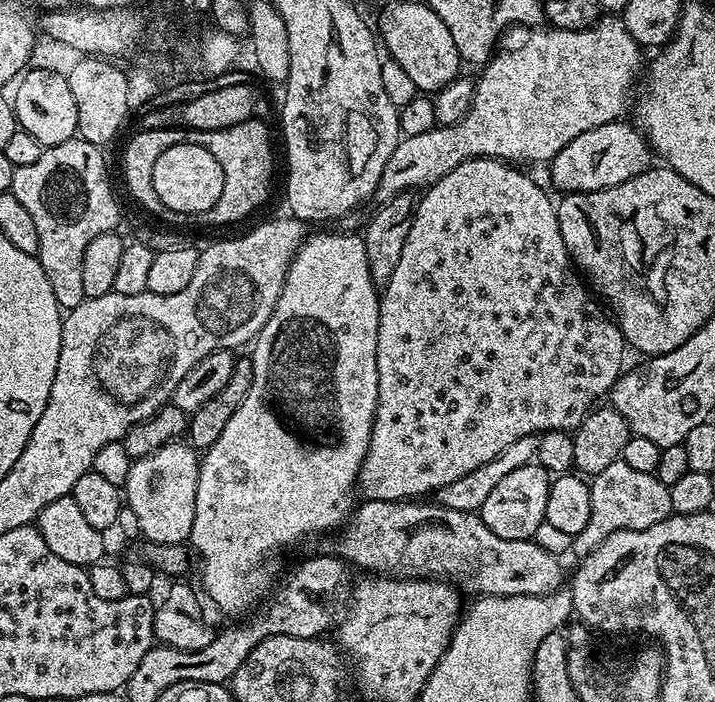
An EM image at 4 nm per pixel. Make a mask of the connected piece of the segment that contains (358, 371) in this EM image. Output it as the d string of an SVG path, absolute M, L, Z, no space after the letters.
M320 232L317 236L309 235L297 250L296 257L290 262L288 277L282 286L276 309L270 314L266 326L262 326L259 336L251 345L253 348L250 353L252 362L250 390L246 390L246 398L242 398L242 406L234 410L230 422L226 422L222 434L218 434L218 440L203 453L200 462L198 498L194 498L194 526L190 548L195 555L196 552L200 555L200 580L204 583L203 595L207 599L209 596L218 607L225 608L228 612L245 611L244 613L247 613L253 606L259 605L265 599L269 589L273 587L272 572L264 563L275 552L280 552L283 548L294 547L299 540L306 539L311 532L329 531L328 533L331 533L339 529L352 515L354 511L352 491L355 493L358 488L360 467L363 466L368 453L372 423L378 406L378 362L376 359L378 358L380 297L378 285L370 278L370 262L366 262L363 235L356 233L355 236L352 232Z

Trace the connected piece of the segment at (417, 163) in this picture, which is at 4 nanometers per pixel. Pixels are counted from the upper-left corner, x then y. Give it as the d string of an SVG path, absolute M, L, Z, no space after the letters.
M612 14L605 15L603 18L597 20L596 23L582 30L566 30L565 28L553 28L551 26L513 26L507 29L498 41L498 47L489 56L487 64L479 69L480 76L477 75L475 77L476 89L474 90L474 98L470 102L470 110L464 115L463 120L459 124L446 124L431 128L430 130L426 130L426 134L404 136L401 138L398 146L394 146L394 154L390 154L390 162L386 162L386 166L382 170L382 178L376 187L375 199L383 202L403 192L417 190L416 188L426 190L430 185L438 183L443 176L450 174L450 170L454 170L467 160L495 158L505 162L529 160L532 164L540 164L543 160L544 163L551 162L558 154L558 150L562 150L562 146L566 146L566 142L574 142L574 138L578 138L578 134L586 134L586 130L594 130L598 126L606 126L612 120L620 120L627 108L629 111L630 101L633 99L632 87L635 84L637 87L638 77L642 72L642 64L640 68L640 55L642 55L642 49L640 45L634 42L634 38L630 38L623 19L617 18Z

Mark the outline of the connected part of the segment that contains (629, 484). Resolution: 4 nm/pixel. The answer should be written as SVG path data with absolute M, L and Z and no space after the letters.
M618 459L607 466L590 480L590 522L582 534L571 537L570 544L577 552L577 557L588 556L610 534L618 530L646 530L654 526L654 522L662 522L673 515L669 485L663 484L655 474L642 474L642 470L634 470L626 466L626 462Z

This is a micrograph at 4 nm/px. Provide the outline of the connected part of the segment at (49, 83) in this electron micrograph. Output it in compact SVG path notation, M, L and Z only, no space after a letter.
M29 67L19 77L15 88L16 123L23 132L34 134L34 138L38 138L38 142L45 148L52 148L77 135L78 106L74 103L74 93L70 91L70 82L63 71Z

